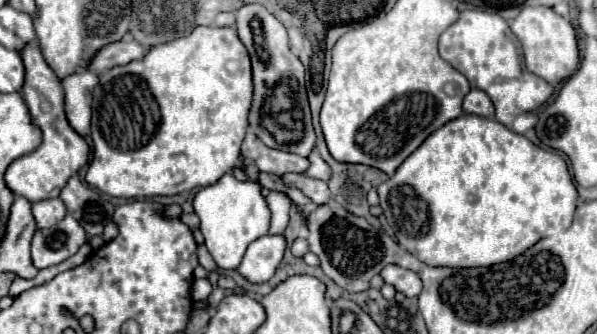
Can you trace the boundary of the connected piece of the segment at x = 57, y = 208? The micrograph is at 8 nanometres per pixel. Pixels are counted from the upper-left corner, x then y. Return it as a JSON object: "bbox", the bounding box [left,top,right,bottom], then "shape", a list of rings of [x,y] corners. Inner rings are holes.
{"bbox":[32,199,66,229],"shape":[[[46,199],[46,201],[38,201],[32,205],[32,215],[36,219],[38,229],[46,229],[52,227],[54,223],[62,221],[66,217],[66,205],[62,203],[62,199]]]}

